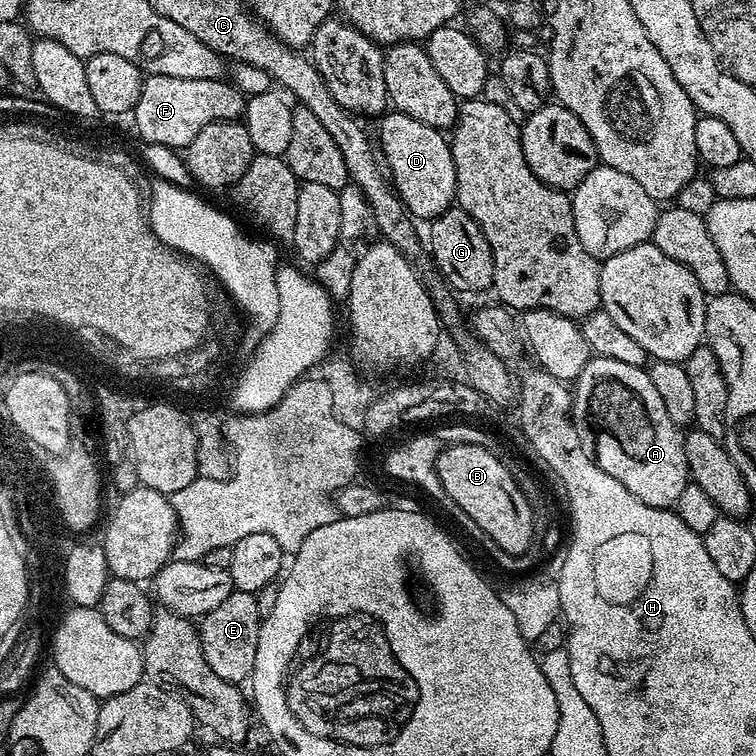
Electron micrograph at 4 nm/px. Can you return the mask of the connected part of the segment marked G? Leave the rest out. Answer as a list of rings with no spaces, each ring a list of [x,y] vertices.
[[[453,206],[431,221],[429,228],[432,229],[429,230],[428,236],[426,234],[426,244],[430,249],[430,260],[431,263],[436,263],[444,284],[457,293],[489,291],[494,282],[494,254],[490,250],[490,242],[486,242],[486,234],[482,234],[482,226],[478,226],[478,222],[474,222],[474,218],[466,214],[466,210]]]

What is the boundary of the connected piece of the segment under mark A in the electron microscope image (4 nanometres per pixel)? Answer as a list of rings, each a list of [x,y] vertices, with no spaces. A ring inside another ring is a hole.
[[[593,356],[574,381],[572,421],[596,465],[606,470],[610,478],[618,478],[618,482],[622,482],[622,486],[626,486],[634,498],[655,508],[672,508],[675,505],[676,499],[690,482],[684,449],[685,433],[681,425],[675,424],[670,414],[666,414],[666,405],[662,403],[662,397],[644,368],[617,362],[614,358]]]

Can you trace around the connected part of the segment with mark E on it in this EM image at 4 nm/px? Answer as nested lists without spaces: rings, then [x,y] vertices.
[[[232,591],[226,602],[210,610],[210,614],[199,617],[198,631],[202,642],[202,654],[210,670],[226,682],[243,685],[254,670],[254,654],[258,654],[258,634],[262,617],[255,595],[250,592]]]

